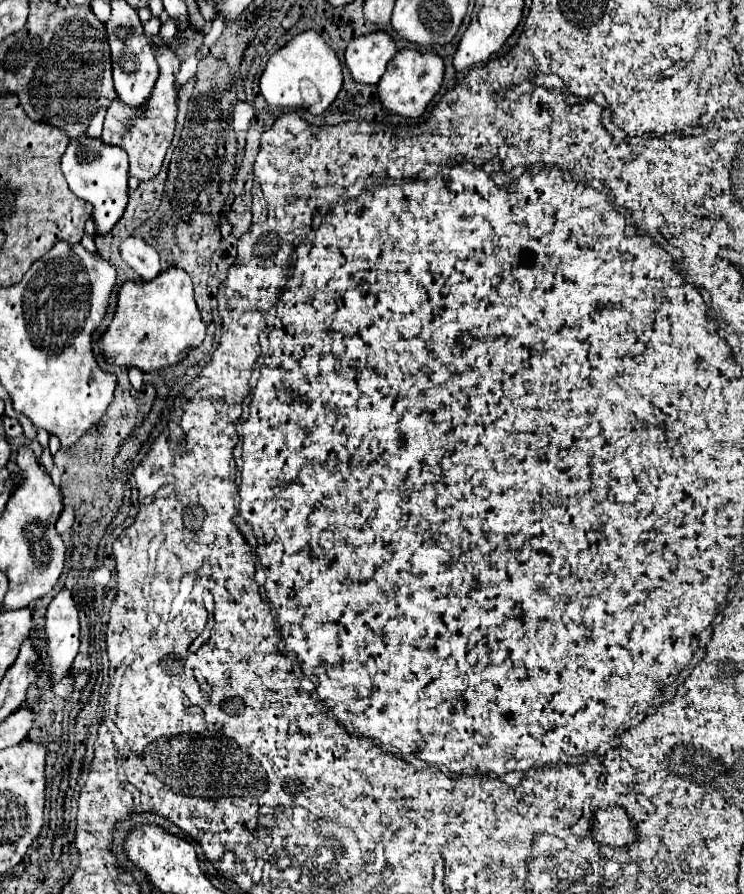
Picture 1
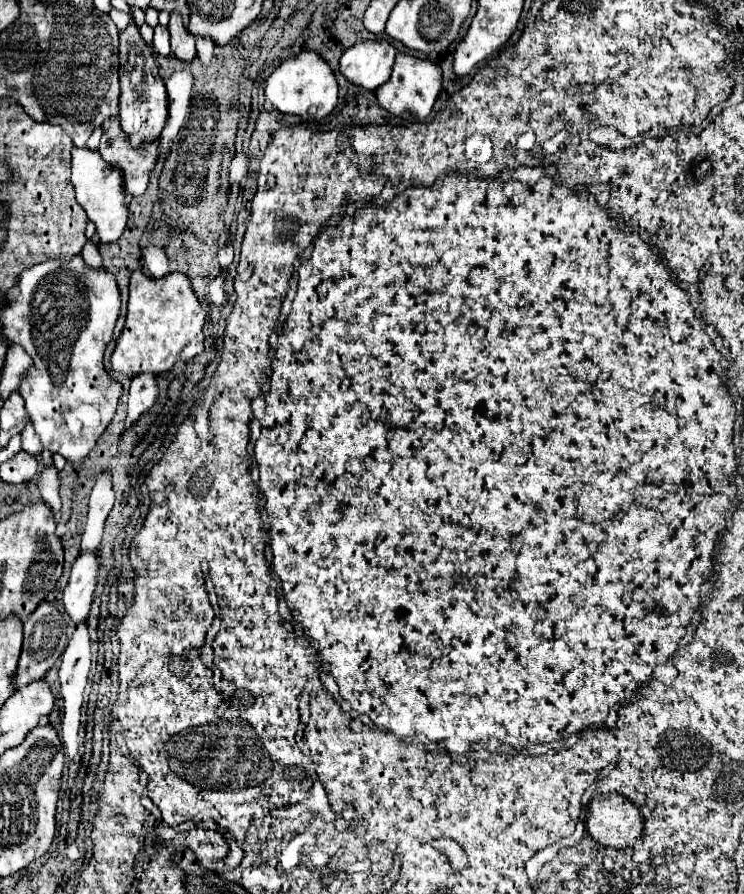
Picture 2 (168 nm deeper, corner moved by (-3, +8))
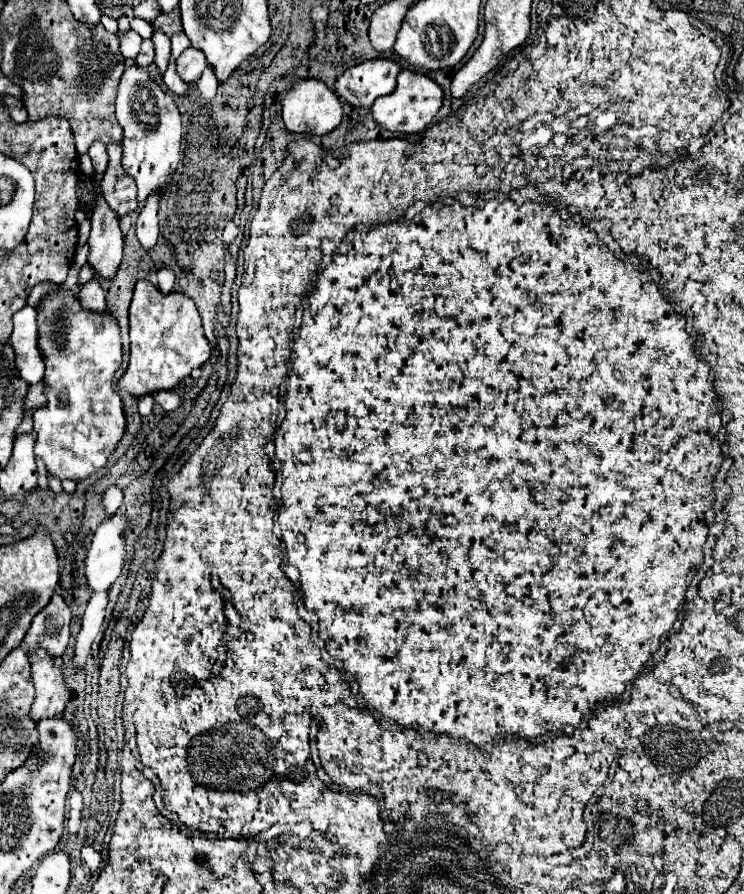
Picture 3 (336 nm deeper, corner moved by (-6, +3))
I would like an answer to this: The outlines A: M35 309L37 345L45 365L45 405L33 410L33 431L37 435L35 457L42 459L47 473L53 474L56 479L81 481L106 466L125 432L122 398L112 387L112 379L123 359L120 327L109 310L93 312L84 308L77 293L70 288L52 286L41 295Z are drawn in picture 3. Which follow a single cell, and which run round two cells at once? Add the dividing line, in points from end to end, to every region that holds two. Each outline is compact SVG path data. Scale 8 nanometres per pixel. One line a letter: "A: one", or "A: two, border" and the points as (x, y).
A: one

